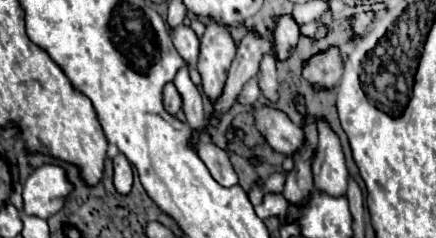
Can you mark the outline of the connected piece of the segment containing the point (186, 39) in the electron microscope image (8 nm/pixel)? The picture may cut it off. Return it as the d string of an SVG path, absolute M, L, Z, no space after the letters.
M178 25L178 27L170 29L170 37L176 45L176 51L188 61L188 65L196 65L196 59L198 59L198 37L196 37L196 33L186 25Z

